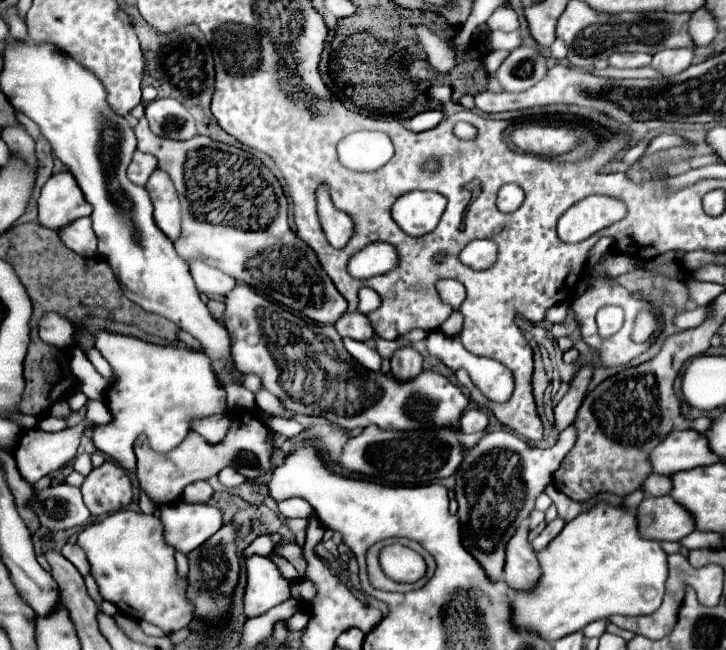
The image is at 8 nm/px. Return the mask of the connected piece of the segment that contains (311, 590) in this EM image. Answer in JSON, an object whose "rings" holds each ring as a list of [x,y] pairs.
{"rings":[[[309,580],[296,582],[291,586],[291,596],[298,601],[309,602],[316,595],[316,588]]]}

